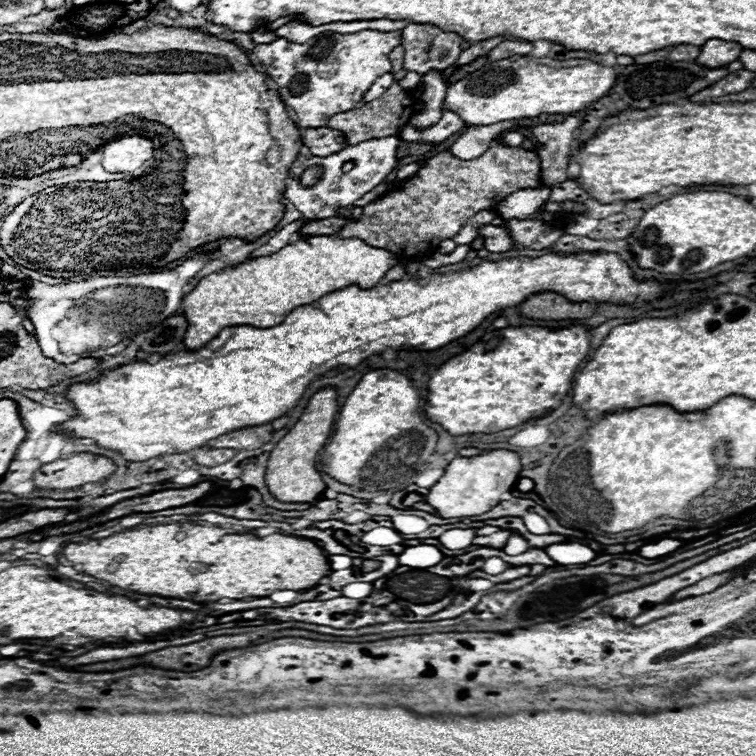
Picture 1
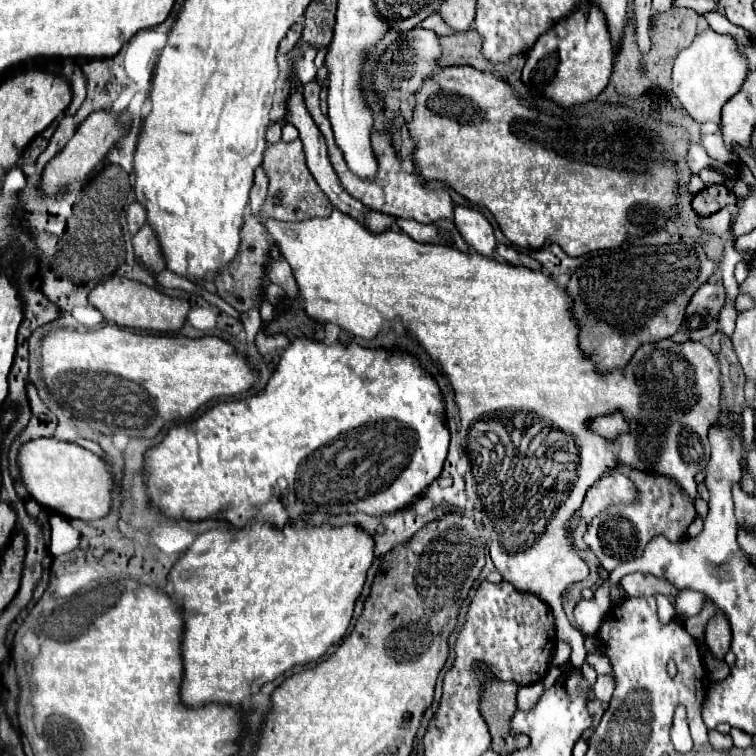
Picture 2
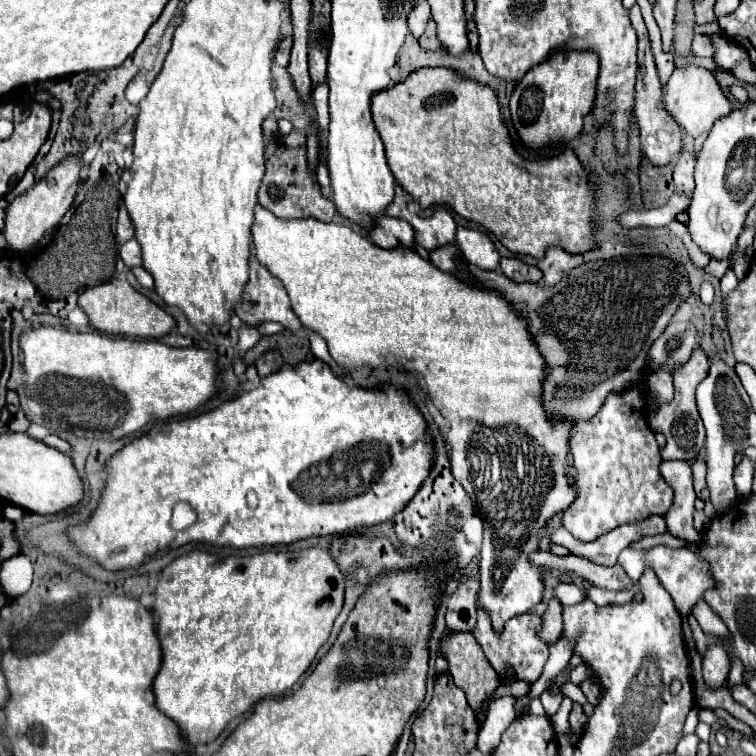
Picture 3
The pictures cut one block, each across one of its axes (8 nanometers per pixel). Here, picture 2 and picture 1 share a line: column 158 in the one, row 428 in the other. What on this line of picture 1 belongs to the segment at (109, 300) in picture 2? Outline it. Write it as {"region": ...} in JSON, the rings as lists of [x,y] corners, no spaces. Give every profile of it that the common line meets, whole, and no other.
{"region":[[[324,388],[316,392],[300,420],[294,424],[294,428],[276,444],[276,448],[270,454],[268,470],[266,470],[266,486],[270,494],[280,500],[280,502],[308,502],[312,504],[322,492],[324,492],[324,482],[314,468],[314,458],[318,450],[326,444],[332,424],[338,412],[338,400],[336,400],[336,388]]]}

